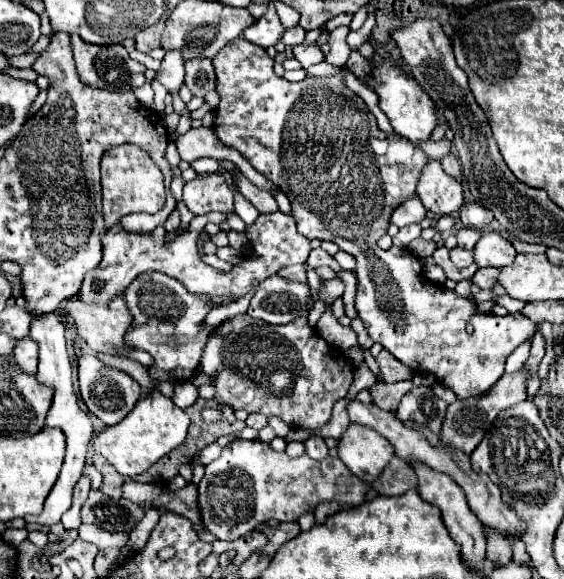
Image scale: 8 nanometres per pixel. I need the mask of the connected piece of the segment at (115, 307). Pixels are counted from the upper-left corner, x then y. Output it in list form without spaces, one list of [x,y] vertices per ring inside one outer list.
[[[75,294],[65,300],[65,314],[73,318],[77,334],[87,342],[91,350],[103,354],[117,354],[117,348],[127,348],[125,334],[131,326],[131,314],[125,306],[123,296],[117,294],[117,298],[111,298],[107,304],[85,304],[81,302],[81,294]]]

